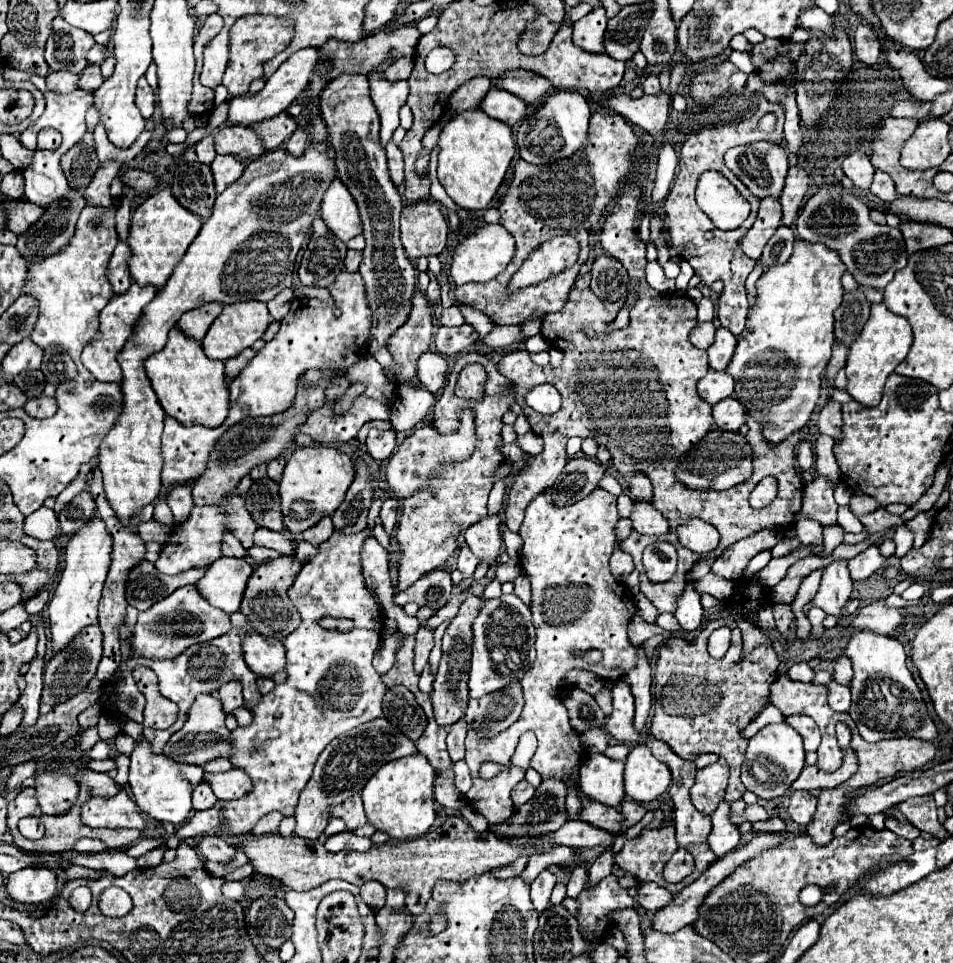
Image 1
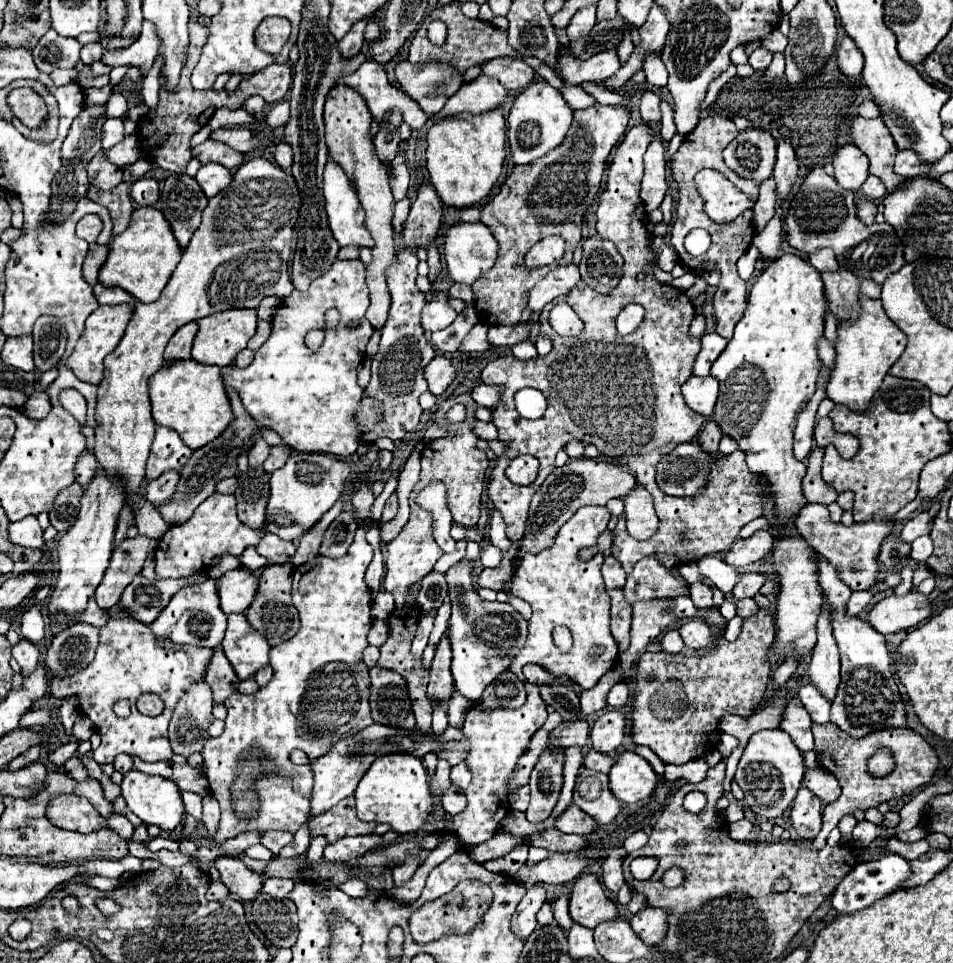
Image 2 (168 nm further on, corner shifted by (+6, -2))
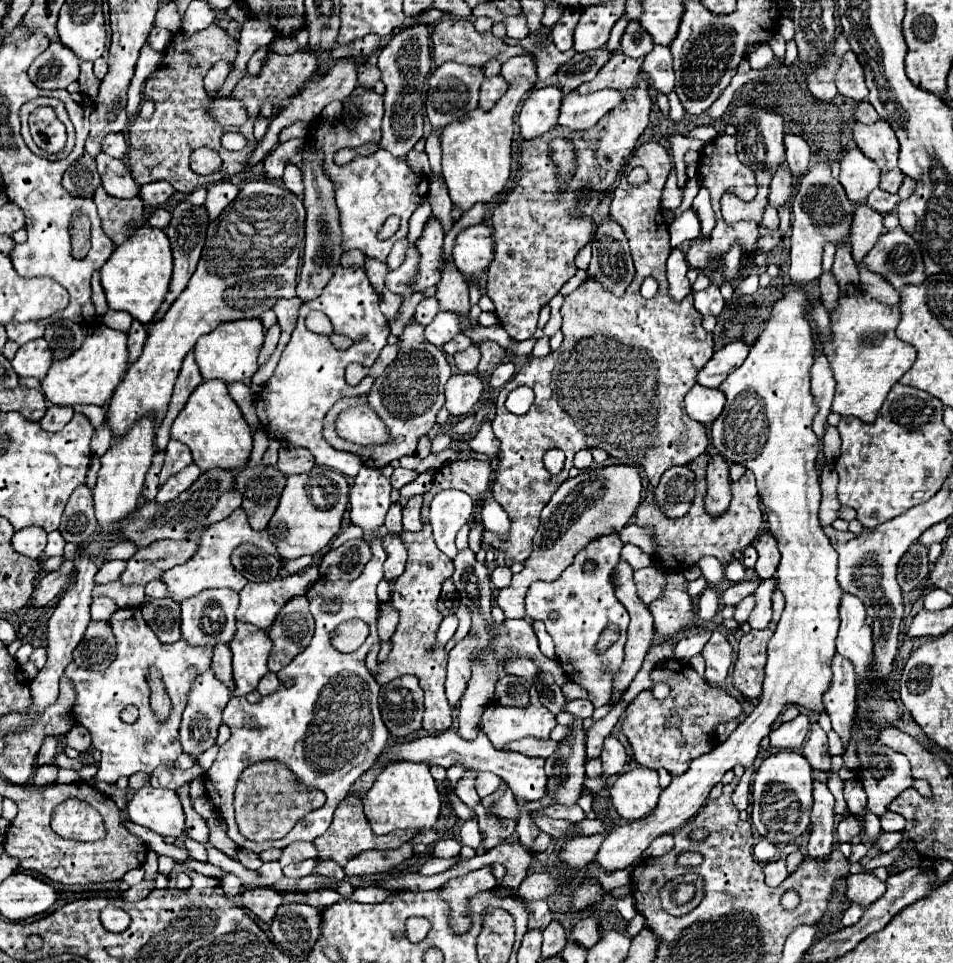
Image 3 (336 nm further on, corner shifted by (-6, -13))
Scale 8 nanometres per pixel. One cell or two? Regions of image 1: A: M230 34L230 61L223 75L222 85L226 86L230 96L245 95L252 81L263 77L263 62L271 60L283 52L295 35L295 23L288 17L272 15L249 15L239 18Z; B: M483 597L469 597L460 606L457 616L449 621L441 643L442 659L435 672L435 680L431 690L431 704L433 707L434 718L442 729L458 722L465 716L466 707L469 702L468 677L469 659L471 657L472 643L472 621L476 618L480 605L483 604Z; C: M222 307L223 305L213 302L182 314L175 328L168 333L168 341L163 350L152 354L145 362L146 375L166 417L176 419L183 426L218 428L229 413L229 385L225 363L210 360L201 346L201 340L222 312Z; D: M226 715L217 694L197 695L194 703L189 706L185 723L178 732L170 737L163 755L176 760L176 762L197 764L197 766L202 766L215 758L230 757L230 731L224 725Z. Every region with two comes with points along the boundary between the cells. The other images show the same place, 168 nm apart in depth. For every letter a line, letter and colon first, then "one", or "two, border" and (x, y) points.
A: one
B: one
C: two, border (175, 328), (177, 327), (188, 337), (200, 341)
D: one

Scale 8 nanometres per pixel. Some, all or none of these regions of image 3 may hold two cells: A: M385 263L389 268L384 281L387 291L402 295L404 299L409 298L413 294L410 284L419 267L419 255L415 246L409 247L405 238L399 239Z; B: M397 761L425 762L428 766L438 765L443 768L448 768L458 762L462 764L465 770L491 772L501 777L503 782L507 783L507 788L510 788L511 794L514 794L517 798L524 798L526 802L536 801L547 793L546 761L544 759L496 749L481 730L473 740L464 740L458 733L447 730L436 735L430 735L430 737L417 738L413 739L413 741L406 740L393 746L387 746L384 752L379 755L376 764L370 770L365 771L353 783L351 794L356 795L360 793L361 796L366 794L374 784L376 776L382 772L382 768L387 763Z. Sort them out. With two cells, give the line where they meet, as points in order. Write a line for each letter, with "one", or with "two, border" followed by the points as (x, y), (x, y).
A: two, border (409, 248), (405, 251), (399, 265), (389, 270)
B: one

